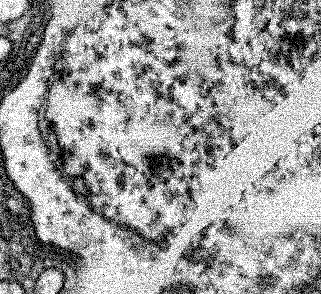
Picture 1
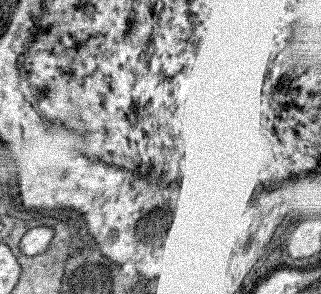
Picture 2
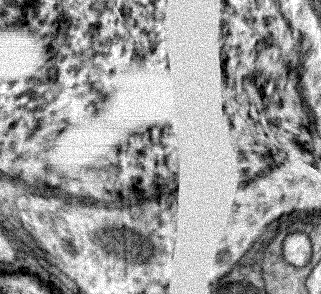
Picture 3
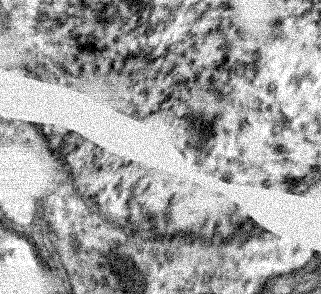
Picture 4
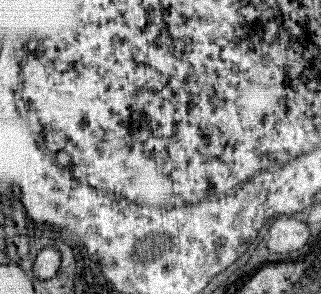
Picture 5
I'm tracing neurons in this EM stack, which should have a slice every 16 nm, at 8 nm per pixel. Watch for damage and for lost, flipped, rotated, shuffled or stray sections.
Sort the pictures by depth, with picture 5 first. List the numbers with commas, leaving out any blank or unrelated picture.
5, 1, 4, 2, 3

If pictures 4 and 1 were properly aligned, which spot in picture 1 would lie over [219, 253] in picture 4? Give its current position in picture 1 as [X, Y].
[88, 215]

